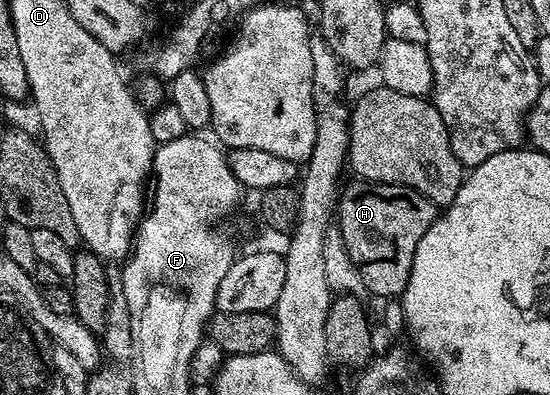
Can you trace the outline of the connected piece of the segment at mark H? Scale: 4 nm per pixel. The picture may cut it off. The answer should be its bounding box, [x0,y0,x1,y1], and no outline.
[338,180,438,300]

